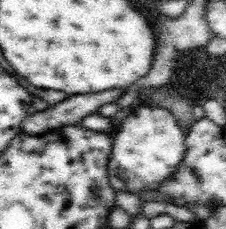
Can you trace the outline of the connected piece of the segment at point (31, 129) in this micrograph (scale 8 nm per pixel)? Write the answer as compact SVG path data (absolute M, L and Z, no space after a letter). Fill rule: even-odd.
M107 90L94 94L69 96L48 110L35 112L23 118L21 131L29 135L46 134L61 126L80 124L85 115L97 112L105 103L122 103L125 90Z

